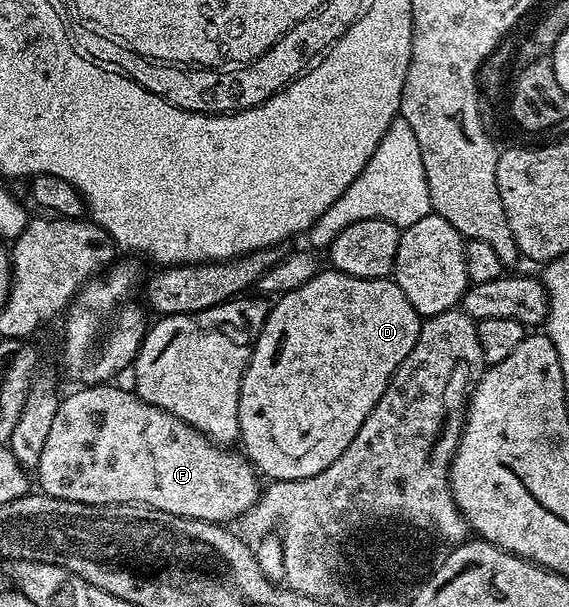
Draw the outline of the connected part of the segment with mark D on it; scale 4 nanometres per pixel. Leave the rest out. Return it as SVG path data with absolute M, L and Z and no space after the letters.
M334 267L324 268L309 282L282 294L275 302L252 348L251 361L241 383L239 438L242 452L264 478L300 481L325 471L353 443L357 431L361 431L361 423L369 419L373 407L385 395L391 376L409 351L413 351L421 318L395 280L351 277Z

